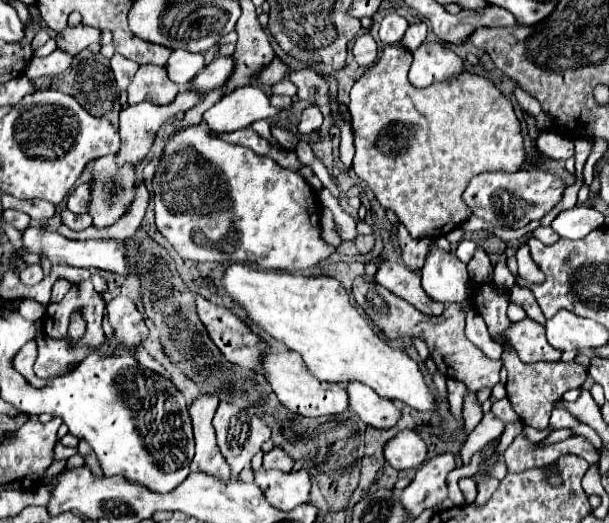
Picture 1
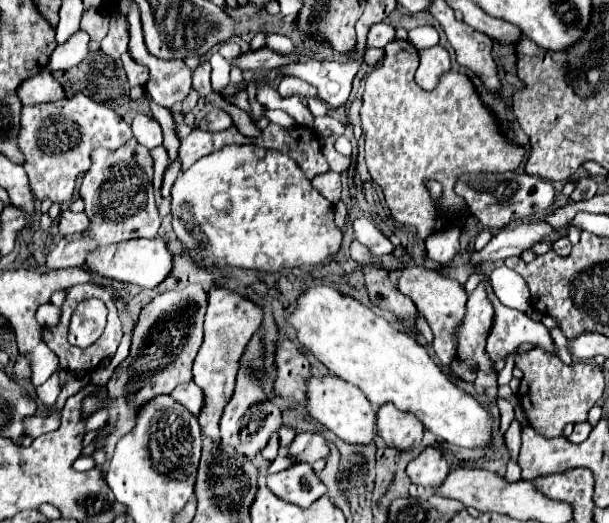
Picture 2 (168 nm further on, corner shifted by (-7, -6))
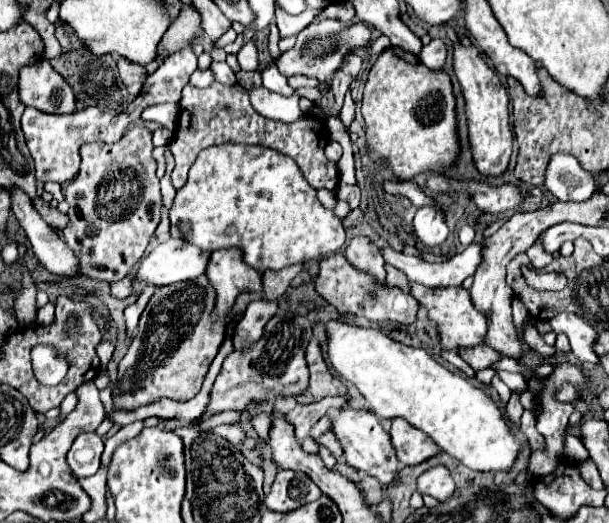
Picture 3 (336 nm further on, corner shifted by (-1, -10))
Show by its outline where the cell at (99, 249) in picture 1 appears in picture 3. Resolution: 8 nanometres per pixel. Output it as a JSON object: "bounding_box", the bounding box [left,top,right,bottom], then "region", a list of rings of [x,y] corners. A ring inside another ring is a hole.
{"bounding_box":[136,239,210,287],"region":[[[168,239],[156,245],[148,257],[142,257],[136,277],[158,287],[172,285],[204,275],[208,261],[210,251],[198,249],[184,239]]]}

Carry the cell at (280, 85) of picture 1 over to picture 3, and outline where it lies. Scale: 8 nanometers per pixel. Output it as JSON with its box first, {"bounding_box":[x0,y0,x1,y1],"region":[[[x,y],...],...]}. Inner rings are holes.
{"bounding_box":[288,75,320,89],"region":[[[302,75],[290,77],[290,79],[288,79],[288,83],[290,83],[290,87],[292,87],[292,89],[300,89],[300,87],[318,87],[318,85],[320,85],[316,79],[302,77]]]}

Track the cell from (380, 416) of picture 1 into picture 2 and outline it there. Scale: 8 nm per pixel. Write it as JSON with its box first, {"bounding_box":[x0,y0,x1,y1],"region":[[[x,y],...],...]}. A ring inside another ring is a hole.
{"bounding_box":[376,403,424,449],"region":[[[384,403],[376,413],[376,435],[396,449],[412,449],[422,441],[424,425],[412,415],[398,411],[392,403]]]}

